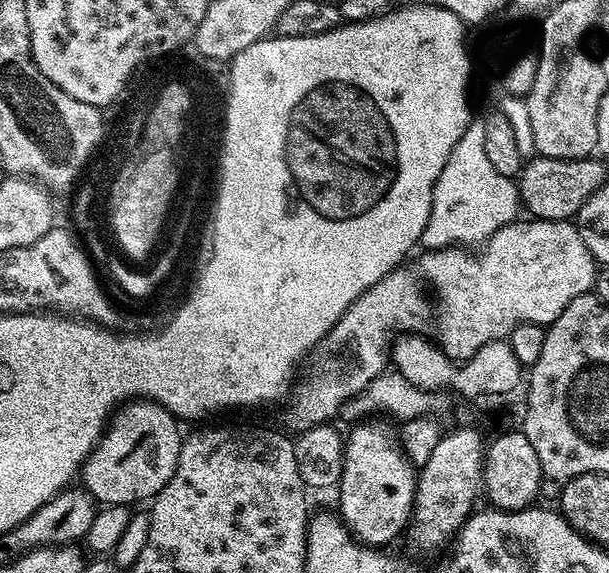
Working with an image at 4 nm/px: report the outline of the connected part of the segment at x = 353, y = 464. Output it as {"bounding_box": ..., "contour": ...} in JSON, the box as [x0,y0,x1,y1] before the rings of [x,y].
{"bounding_box":[336,418,418,549],"contour":[[[388,418],[372,419],[375,420],[354,422],[349,435],[347,431],[345,460],[336,494],[341,506],[339,518],[348,527],[350,535],[366,547],[385,549],[392,539],[400,535],[402,538],[413,517],[418,472],[408,459],[398,428]]]}

